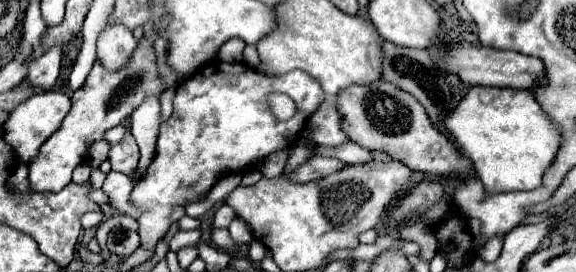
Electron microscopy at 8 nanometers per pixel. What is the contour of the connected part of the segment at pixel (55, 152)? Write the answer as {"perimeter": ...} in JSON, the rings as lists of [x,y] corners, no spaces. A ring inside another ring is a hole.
{"perimeter":[[[156,32],[152,38],[142,38],[138,42],[136,52],[132,54],[132,60],[126,68],[118,72],[108,72],[102,68],[100,62],[94,62],[94,68],[90,70],[84,86],[74,92],[72,96],[72,108],[68,116],[64,118],[58,132],[54,132],[42,146],[36,158],[28,164],[30,174],[30,188],[34,192],[60,192],[66,184],[72,180],[72,170],[84,162],[86,154],[86,142],[94,142],[102,138],[102,108],[138,108],[138,104],[144,100],[148,92],[156,92],[156,96],[164,90],[154,64],[154,48],[152,42],[156,38]]]}

